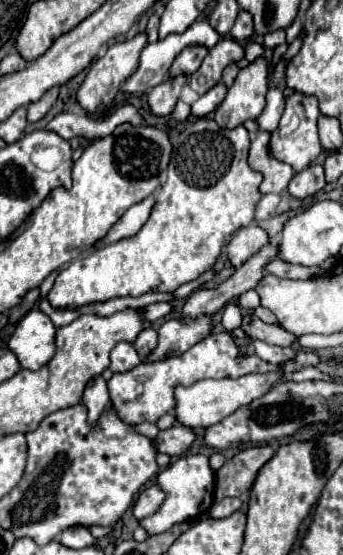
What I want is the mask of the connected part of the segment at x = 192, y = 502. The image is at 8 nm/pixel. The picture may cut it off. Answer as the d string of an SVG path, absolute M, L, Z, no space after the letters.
M204 455L180 457L178 461L170 463L166 469L162 469L158 473L158 487L164 489L164 493L166 493L162 507L154 515L140 521L140 525L148 531L148 535L160 535L160 533L168 531L170 527L174 527L176 523L192 521L200 513L210 509L210 505L214 501L214 471L208 465L208 457L204 457Z

